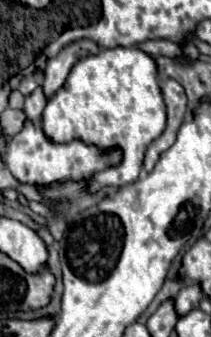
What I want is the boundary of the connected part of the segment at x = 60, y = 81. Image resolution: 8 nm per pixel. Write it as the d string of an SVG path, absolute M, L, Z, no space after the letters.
M82 39L82 41L66 45L54 59L50 59L44 69L44 81L42 81L46 99L50 99L56 93L56 89L60 89L60 85L64 85L72 65L76 65L76 61L80 61L88 55L96 55L98 51L100 51L100 47L94 41Z

